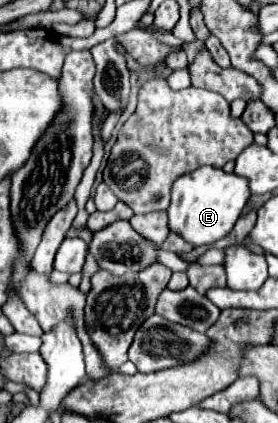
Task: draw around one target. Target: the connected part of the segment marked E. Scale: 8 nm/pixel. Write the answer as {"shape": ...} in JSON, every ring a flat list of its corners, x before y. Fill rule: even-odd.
{"shape":[[213,166,197,168,195,172,181,176,173,184,173,198,167,210,169,230,179,234,183,240,187,240,193,246,213,244,225,238,233,230,249,196,251,192,245,178,237,174,225,174,223,170]]}

